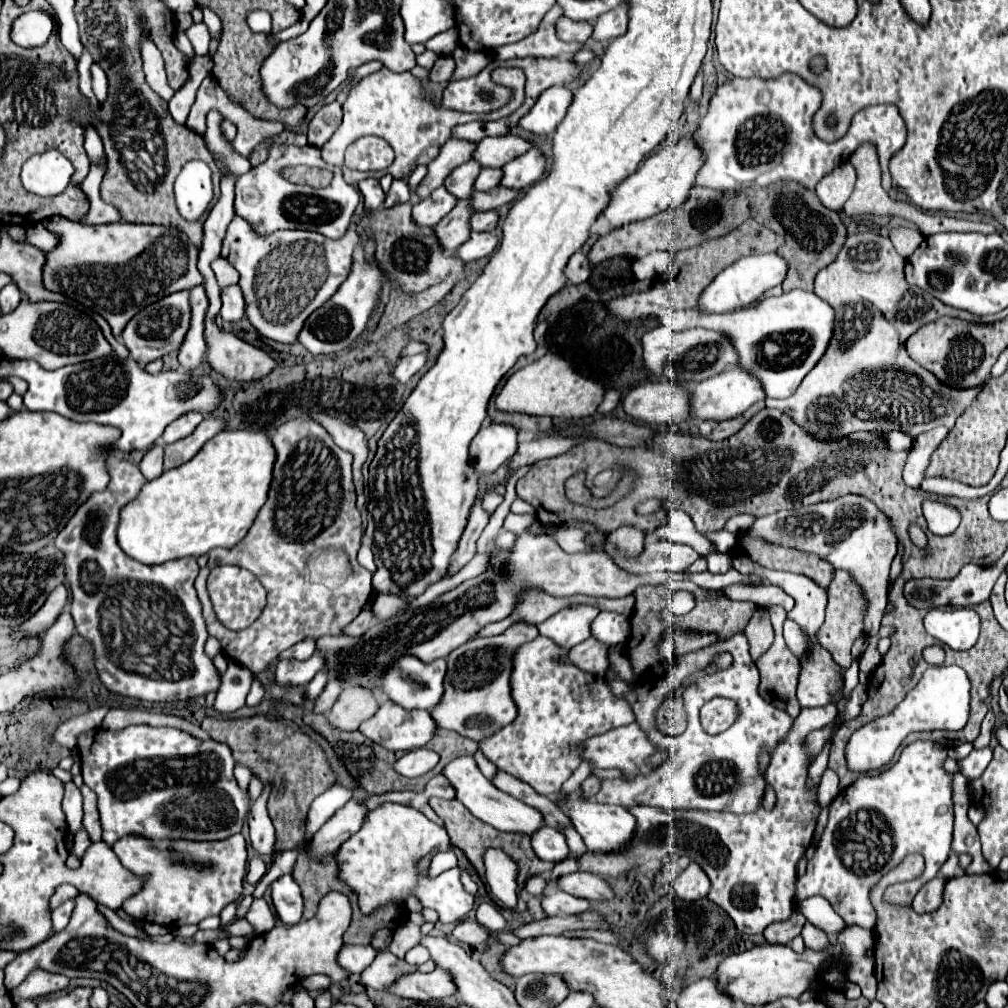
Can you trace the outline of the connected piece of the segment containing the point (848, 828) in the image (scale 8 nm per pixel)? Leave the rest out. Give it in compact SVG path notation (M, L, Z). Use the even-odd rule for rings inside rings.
M913 741L887 771L875 777L861 775L851 787L843 789L829 807L829 823L807 873L795 883L795 899L803 901L811 895L821 895L847 925L873 929L877 911L869 897L871 889L907 855L919 853L925 859L923 875L913 883L889 887L889 901L911 903L915 893L939 873L951 851L953 773L943 769L945 759L947 749L939 741Z

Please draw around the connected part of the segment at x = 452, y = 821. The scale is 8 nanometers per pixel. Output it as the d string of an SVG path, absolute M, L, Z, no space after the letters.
M431 799L429 805L431 805L433 811L443 819L445 829L447 829L447 833L449 833L449 837L451 837L451 843L465 851L465 855L469 857L469 861L475 865L479 877L481 877L481 863L483 863L483 847L499 847L501 851L505 851L505 853L517 863L517 867L523 871L523 875L521 875L521 885L523 885L523 881L525 881L527 877L531 877L531 875L541 875L541 873L545 873L545 871L549 871L549 869L553 867L551 863L541 861L537 855L531 855L531 845L529 845L529 841L525 843L525 847L521 847L521 843L517 843L517 841L519 841L517 835L513 835L513 833L503 833L503 831L491 827L489 823L479 821L477 817L473 817L473 815L467 811L467 807L465 807L461 801L457 801L457 799Z

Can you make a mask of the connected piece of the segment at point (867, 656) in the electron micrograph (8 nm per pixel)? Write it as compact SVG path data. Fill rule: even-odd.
M879 635L873 637L873 643L867 647L867 651L863 653L863 659L859 663L859 669L865 673L871 673L881 663L881 653L877 651L877 641L879 641Z

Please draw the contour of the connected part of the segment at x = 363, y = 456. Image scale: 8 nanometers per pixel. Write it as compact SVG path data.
M311 415L315 421L319 421L331 435L333 441L349 451L353 455L353 483L357 493L363 493L363 477L361 477L361 467L367 461L369 447L363 431L359 427L351 427L351 423L343 423L341 419L335 419L333 415Z

